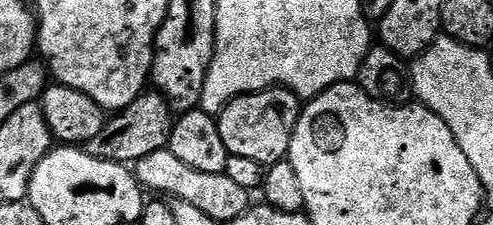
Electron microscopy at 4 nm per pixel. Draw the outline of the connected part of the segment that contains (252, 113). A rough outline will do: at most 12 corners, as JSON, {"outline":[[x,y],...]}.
{"outline":[[241,94],[216,115],[230,155],[286,161],[302,99]]}

